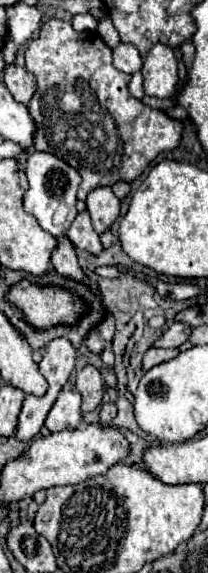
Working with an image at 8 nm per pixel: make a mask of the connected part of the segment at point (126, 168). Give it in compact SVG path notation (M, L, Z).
M53 18L41 26L39 38L35 38L25 50L25 66L37 78L37 92L27 106L29 116L33 116L33 122L37 124L33 146L39 152L49 152L65 160L81 174L77 190L79 200L85 200L97 186L113 186L119 180L133 182L161 152L179 146L183 124L161 110L145 106L129 94L127 84L131 76L119 72L111 64L111 48L101 40L101 36L97 36L97 32L75 32L69 22Z

